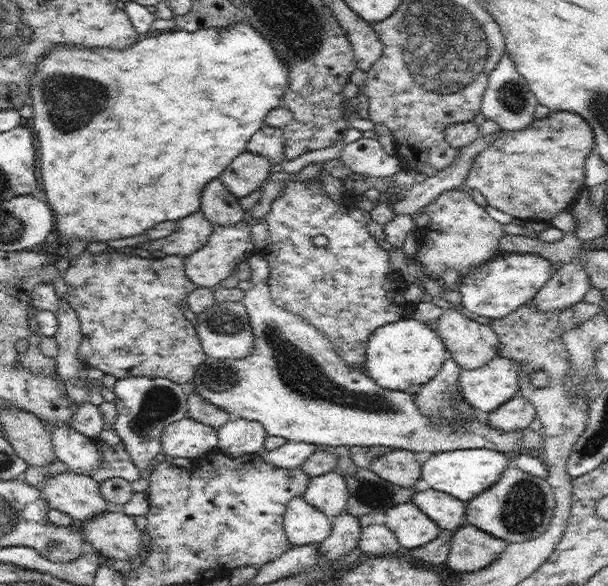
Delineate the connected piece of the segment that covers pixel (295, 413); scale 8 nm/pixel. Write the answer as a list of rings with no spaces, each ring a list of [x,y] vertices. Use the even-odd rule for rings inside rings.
[[[258,254],[250,255],[248,261],[252,269],[252,277],[249,279],[250,289],[245,291],[241,302],[249,315],[252,335],[254,335],[253,353],[244,359],[223,360],[207,357],[196,370],[192,383],[204,401],[220,407],[228,414],[236,414],[241,418],[258,420],[266,428],[268,434],[285,437],[288,441],[303,441],[319,445],[332,445],[348,448],[352,446],[370,447],[382,445],[395,449],[407,449],[420,453],[429,451],[436,453],[457,449],[482,449],[508,453],[509,451],[522,451],[521,437],[528,431],[511,431],[504,433],[487,423],[482,417],[473,417],[466,423],[448,423],[448,425],[436,425],[428,417],[424,417],[416,409],[413,390],[398,391],[380,387],[373,379],[363,372],[358,372],[350,367],[339,356],[336,344],[328,340],[322,332],[312,327],[312,324],[304,322],[303,317],[292,312],[278,308],[273,302],[268,287],[270,267],[268,261]]]

